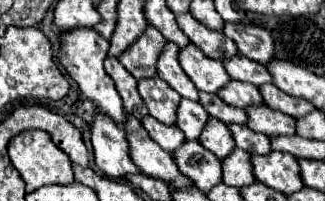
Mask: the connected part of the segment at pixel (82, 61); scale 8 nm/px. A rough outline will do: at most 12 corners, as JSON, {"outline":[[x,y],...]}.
{"outline":[[94,29],[60,33],[58,59],[82,93],[124,123],[104,71],[108,41]]}

